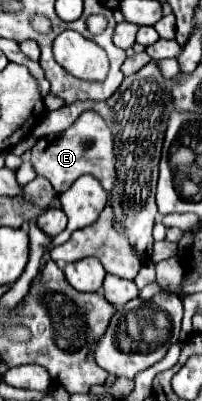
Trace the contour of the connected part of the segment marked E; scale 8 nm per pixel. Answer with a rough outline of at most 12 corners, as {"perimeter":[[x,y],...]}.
{"perimeter":[[97,112],[39,138],[37,176],[57,192],[81,176],[115,184],[113,132]]}

